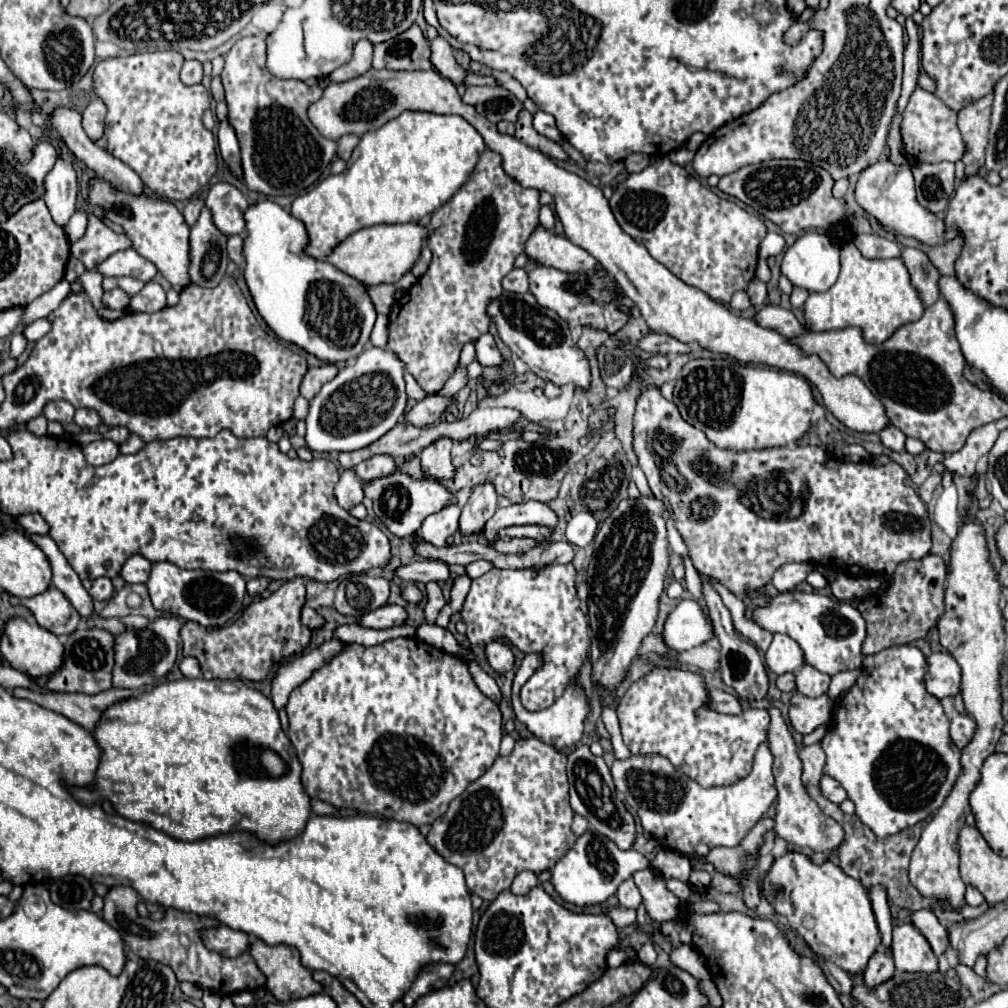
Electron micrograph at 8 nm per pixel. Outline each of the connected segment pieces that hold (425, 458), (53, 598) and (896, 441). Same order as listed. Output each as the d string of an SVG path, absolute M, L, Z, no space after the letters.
M440 438L438 442L430 444L428 448L424 448L420 452L422 472L428 478L434 478L434 480L452 480L454 478L454 466L450 462L450 448L452 448L452 440Z
M54 586L34 598L18 599L10 595L10 603L13 605L14 602L28 606L32 610L32 614L36 616L38 624L56 636L72 634L80 622L80 614L66 600L66 596Z
M888 424L886 428L882 428L882 432L878 432L878 436L880 436L880 440L882 440L884 446L888 446L888 448L892 448L896 452L904 452L904 440L906 440L906 436L898 428L894 428L892 424Z

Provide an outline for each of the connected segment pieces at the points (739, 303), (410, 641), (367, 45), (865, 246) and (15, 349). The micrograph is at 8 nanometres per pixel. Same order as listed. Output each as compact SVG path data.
M736 292L736 294L732 296L732 300L730 300L730 308L732 308L732 310L746 310L746 308L750 308L750 298L748 298L748 294L746 294L746 292Z
M394 638L386 640L376 646L360 646L360 644L348 644L348 648L332 658L328 664L324 664L320 670L312 674L310 680L306 680L302 686L294 688L288 704L288 738L298 754L298 760L302 764L302 784L308 792L310 798L328 802L336 808L348 808L348 810L358 810L364 814L376 814L392 820L402 820L414 826L422 824L432 824L436 818L440 818L450 802L460 796L468 784L478 780L496 760L498 756L498 746L502 738L502 714L498 704L494 704L488 696L484 696L478 686L474 684L466 664L458 656L450 656L448 652L442 652L418 638Z
M360 40L354 46L354 56L348 64L336 68L328 78L330 82L346 82L352 80L356 76L362 76L364 72L368 72L372 68L372 42L370 40Z
M858 234L854 236L854 244L866 258L898 258L902 254L898 242L878 234Z
M16 332L16 334L12 334L12 346L10 346L10 354L14 356L14 358L18 358L24 350L26 350L26 346L28 346L28 340L24 338L24 334L22 332Z

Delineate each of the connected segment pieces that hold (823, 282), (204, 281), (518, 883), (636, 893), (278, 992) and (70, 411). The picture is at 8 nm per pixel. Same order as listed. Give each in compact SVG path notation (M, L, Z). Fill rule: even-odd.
M806 232L786 250L782 260L782 274L788 276L794 286L800 286L808 292L826 292L840 274L840 248L834 246L826 234Z
M204 206L198 222L190 228L190 278L194 284L214 288L226 274L228 236L220 232Z
M524 870L524 872L520 872L520 874L514 878L510 890L512 890L514 894L526 894L526 892L530 892L530 888L534 888L534 886L538 886L536 874Z
M632 878L624 880L624 882L618 886L618 894L616 894L616 896L618 896L622 908L638 908L640 902L642 902L640 890L636 888L636 884L634 884Z
M254 938L250 954L258 968L266 974L266 986L276 1000L288 1002L322 992L322 986L312 978L312 972L300 964L300 952L290 946L268 946Z
M58 400L58 402L48 402L44 408L44 416L48 420L56 420L60 424L70 424L74 420L74 406L70 402Z

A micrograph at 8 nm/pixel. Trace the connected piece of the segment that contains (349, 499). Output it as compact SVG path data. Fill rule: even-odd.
M346 470L340 474L340 480L334 488L334 496L344 510L350 510L362 502L362 498L364 498L362 482L358 482L358 476L354 470Z

